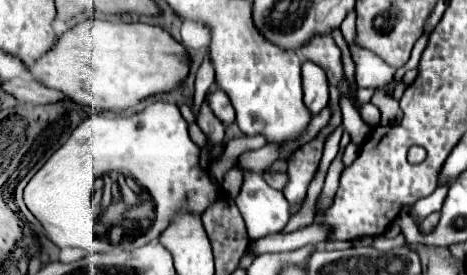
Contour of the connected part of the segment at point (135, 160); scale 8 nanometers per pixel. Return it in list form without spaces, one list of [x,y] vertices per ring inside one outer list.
[[[159,100],[135,114],[91,114],[29,180],[25,204],[33,212],[37,200],[41,200],[41,226],[49,240],[59,248],[83,248],[87,252],[93,252],[95,248],[95,252],[99,252],[103,250],[103,242],[95,242],[95,246],[91,246],[91,240],[95,238],[95,210],[91,200],[93,182],[97,176],[113,170],[131,176],[145,186],[155,202],[149,230],[129,240],[129,246],[125,244],[125,248],[137,248],[157,240],[177,208],[203,212],[211,200],[217,198],[217,188],[209,182],[207,174],[201,176],[197,160],[199,146],[189,138],[187,122],[175,104]]]

